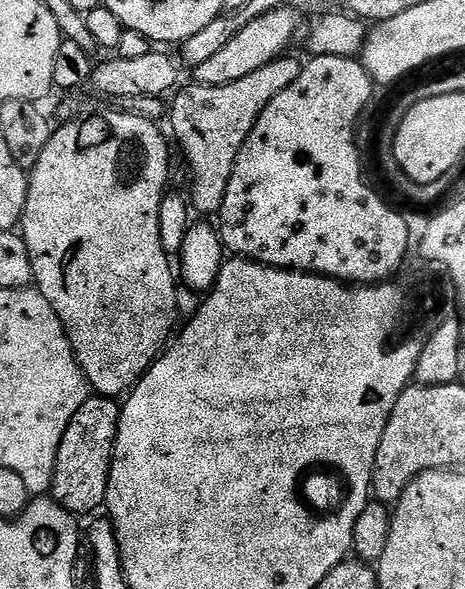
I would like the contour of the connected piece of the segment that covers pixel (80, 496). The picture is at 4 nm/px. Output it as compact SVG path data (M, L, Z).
M90 397L71 417L59 441L51 482L51 497L63 510L78 513L104 500L118 414L118 404L112 398Z

